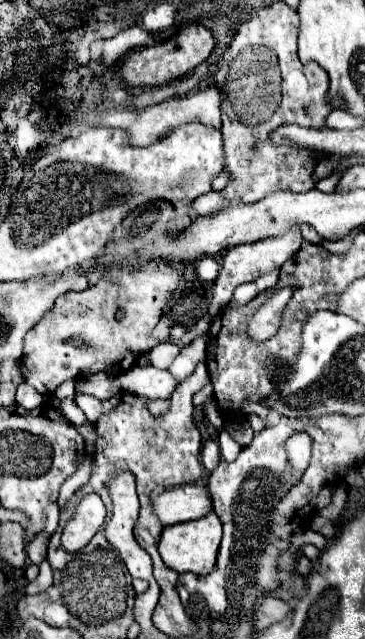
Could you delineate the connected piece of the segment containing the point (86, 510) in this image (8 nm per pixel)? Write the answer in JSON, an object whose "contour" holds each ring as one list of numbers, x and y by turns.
{"contour":[[87,493,79,499,71,521,61,533,61,545,67,553,85,547,105,521,105,505,97,493]]}

